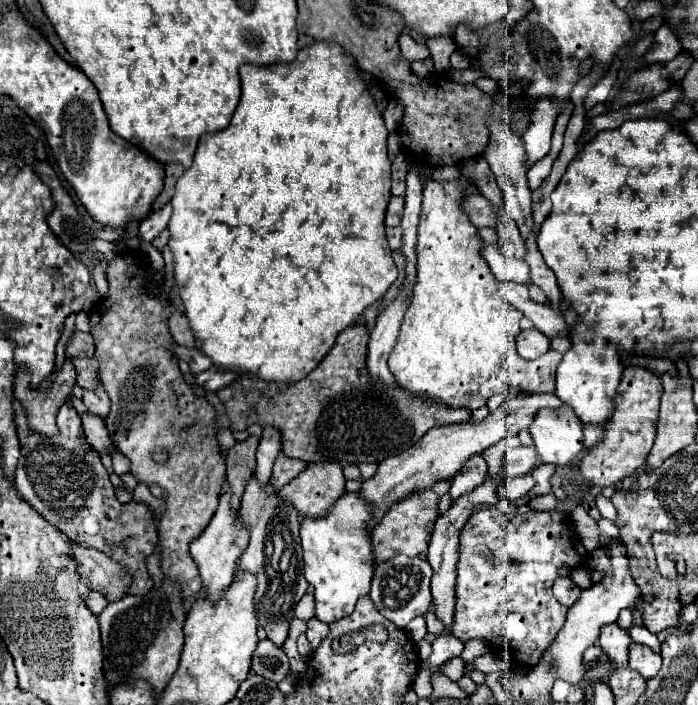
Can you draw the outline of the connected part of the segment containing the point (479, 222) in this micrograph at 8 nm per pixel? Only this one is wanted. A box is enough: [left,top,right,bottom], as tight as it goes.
[462,193,496,227]

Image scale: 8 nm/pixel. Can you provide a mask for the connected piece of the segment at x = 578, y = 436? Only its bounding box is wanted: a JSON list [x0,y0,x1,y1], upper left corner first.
[530,404,584,467]

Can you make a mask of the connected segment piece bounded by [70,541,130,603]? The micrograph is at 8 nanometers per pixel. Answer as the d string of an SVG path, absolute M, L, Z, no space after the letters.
M70 541L70 549L80 577L90 589L100 591L110 603L126 595L130 579L126 571L120 569L120 565L116 565L116 561L112 561L100 551L78 545L74 541Z

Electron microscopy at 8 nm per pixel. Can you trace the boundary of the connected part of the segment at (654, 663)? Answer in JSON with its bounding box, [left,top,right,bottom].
[628,643,662,677]

